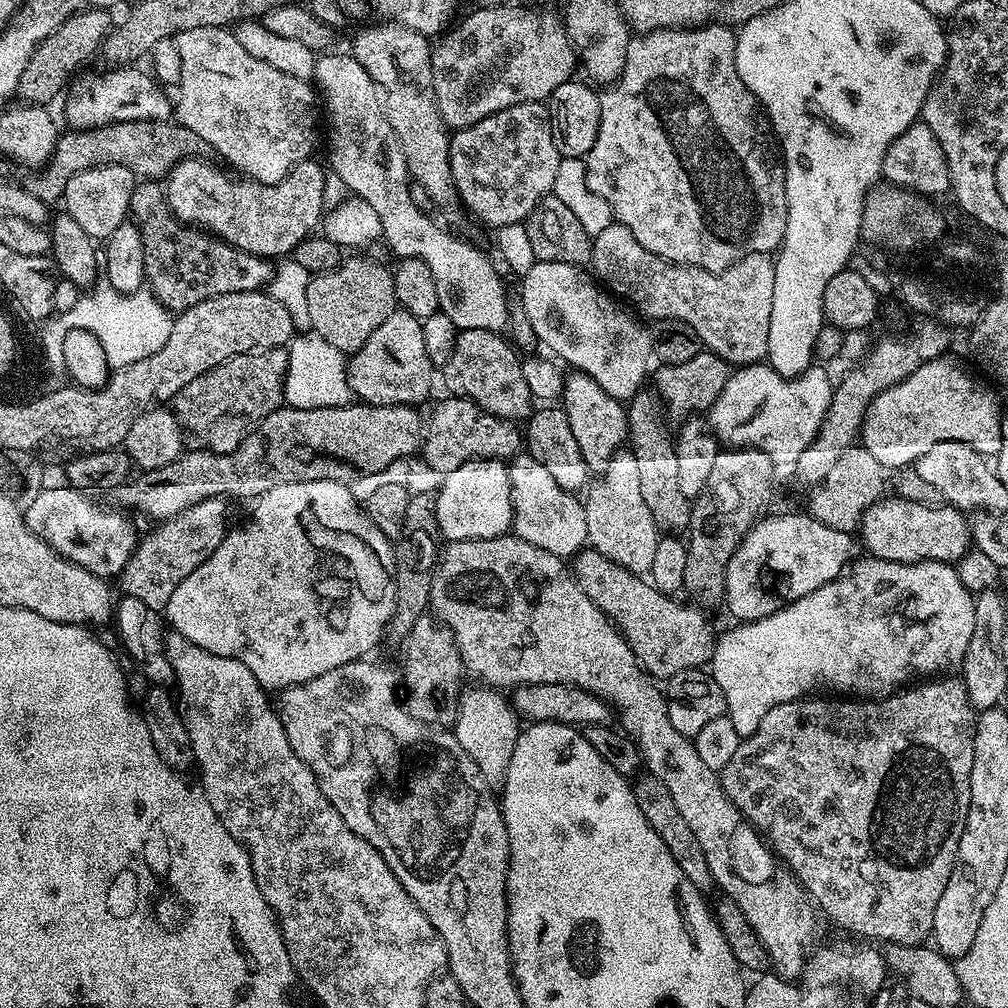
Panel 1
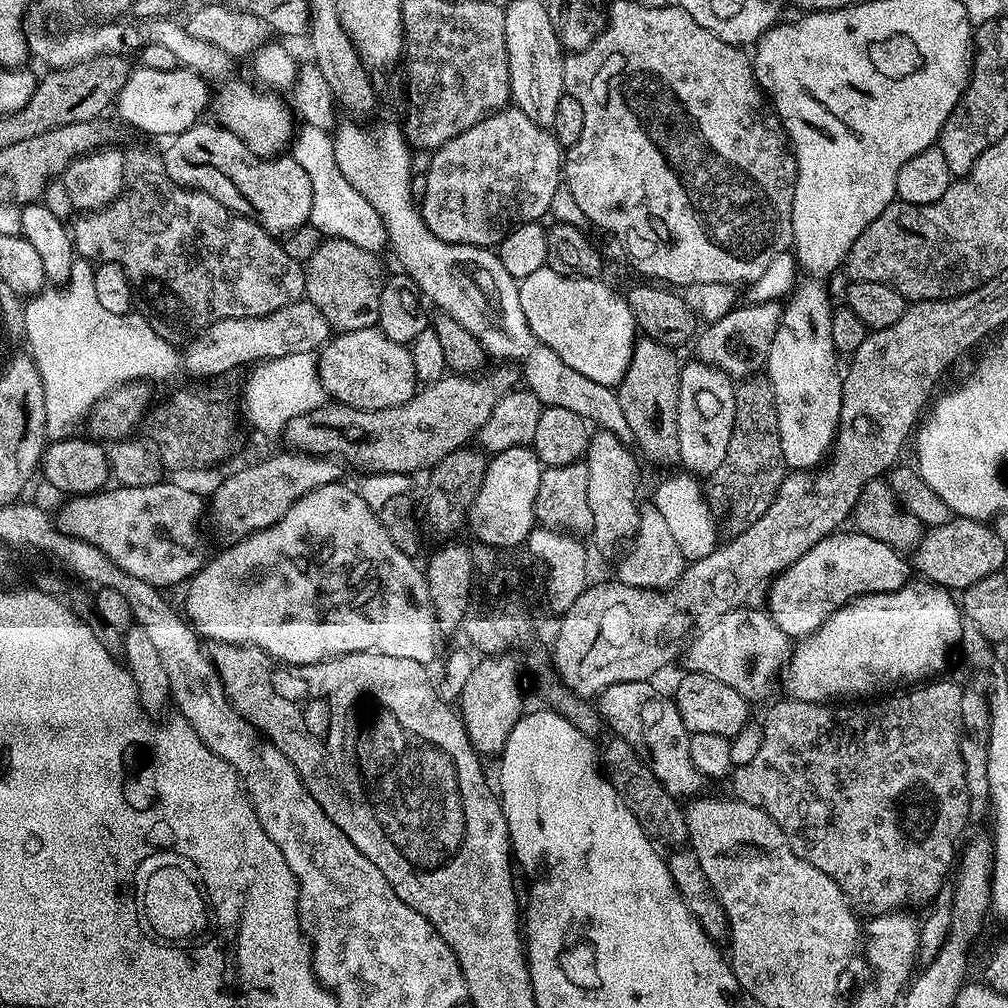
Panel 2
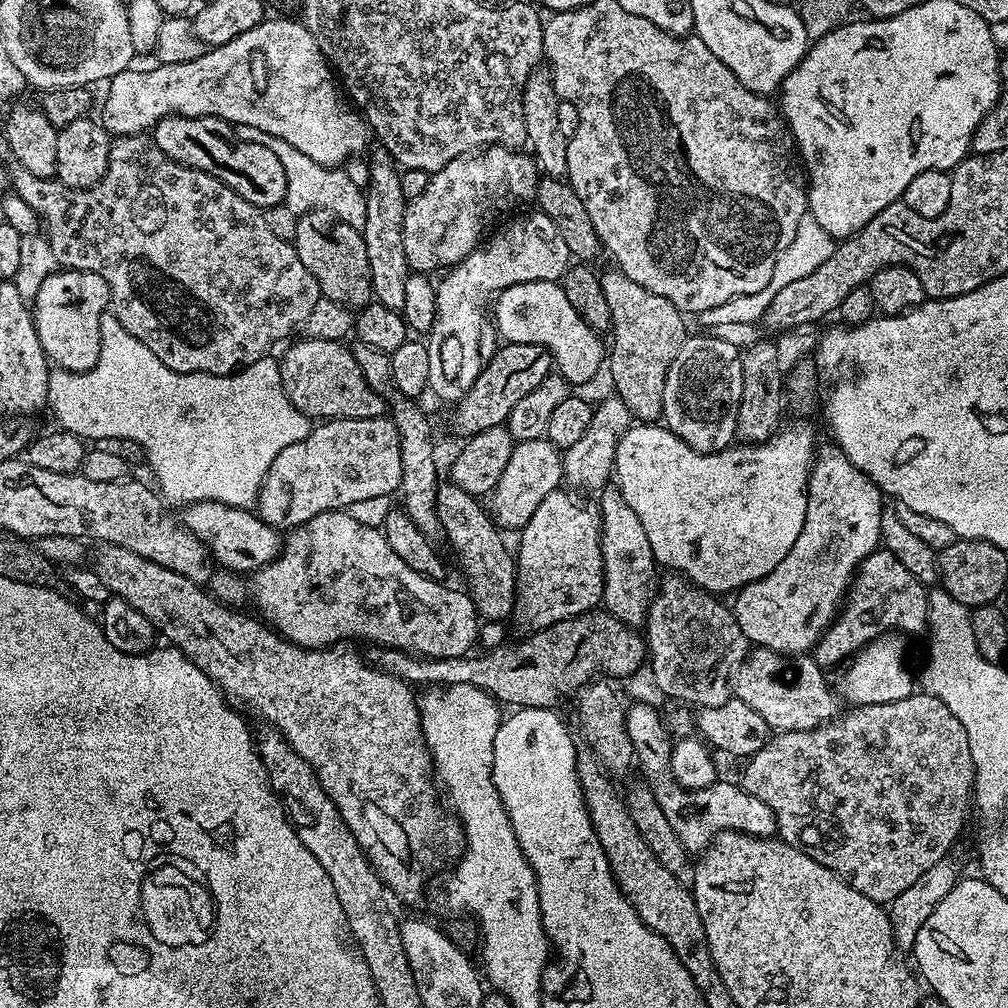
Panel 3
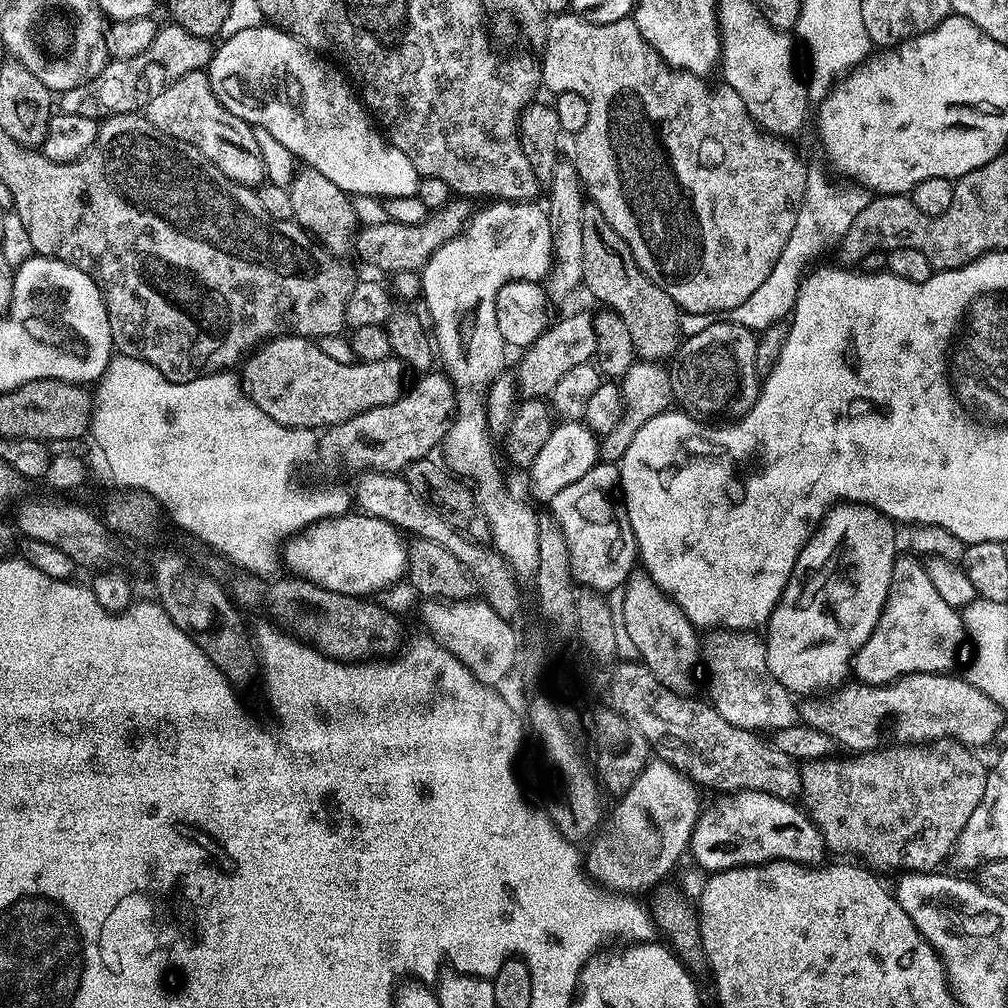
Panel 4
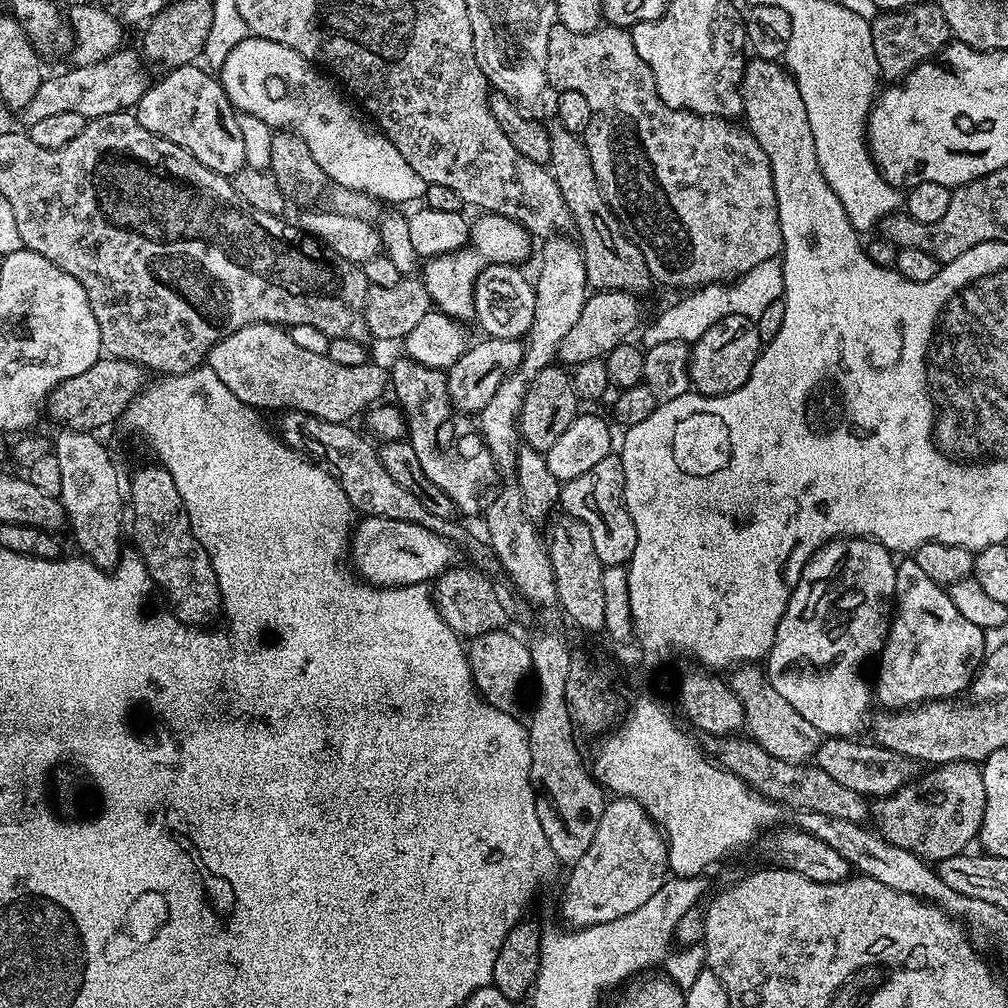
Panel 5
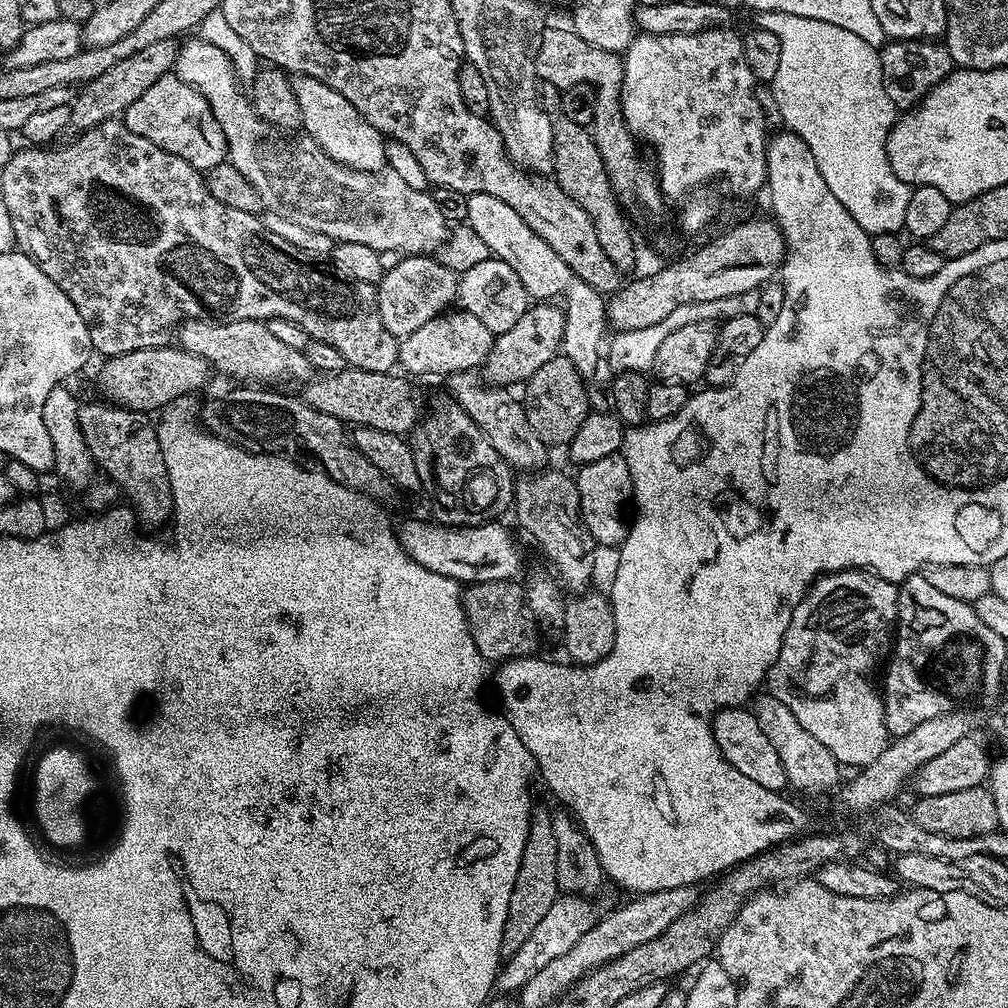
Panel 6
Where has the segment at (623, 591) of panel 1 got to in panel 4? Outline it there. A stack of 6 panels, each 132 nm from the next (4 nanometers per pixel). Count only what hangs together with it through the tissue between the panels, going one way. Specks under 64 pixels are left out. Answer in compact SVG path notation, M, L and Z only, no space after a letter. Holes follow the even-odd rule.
M919 672L899 676L890 684L848 682L827 694L805 699L808 701L799 705L798 716L852 754L873 752L889 742L923 744L933 740L956 740L981 750L1000 730L1000 707L967 679L952 675Z

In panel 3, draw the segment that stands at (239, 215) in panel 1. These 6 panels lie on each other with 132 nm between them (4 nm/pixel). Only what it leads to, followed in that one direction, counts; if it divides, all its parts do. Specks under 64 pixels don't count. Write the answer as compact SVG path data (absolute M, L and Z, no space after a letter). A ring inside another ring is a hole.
M167 116L151 129L150 135L170 159L218 178L255 208L263 210L285 203L286 172L278 154L256 141L240 141L233 125L219 116Z

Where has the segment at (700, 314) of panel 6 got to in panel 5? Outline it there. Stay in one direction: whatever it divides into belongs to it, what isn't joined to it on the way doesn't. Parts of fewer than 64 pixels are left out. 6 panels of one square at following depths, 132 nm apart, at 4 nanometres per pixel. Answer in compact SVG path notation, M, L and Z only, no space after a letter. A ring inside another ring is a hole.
M779 259L767 260L754 270L747 272L745 276L732 283L707 284L704 288L689 291L681 298L677 304L672 304L648 329L645 327L644 340L648 348L658 346L658 342L670 342L671 340L681 340L689 346L695 344L714 322L726 318L730 314L739 316L751 316L753 318L762 314L770 302L781 299L784 295L784 270Z

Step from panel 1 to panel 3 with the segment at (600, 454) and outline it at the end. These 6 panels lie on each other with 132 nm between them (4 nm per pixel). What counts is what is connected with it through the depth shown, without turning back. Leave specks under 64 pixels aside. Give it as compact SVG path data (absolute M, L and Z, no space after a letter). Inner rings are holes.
M611 486L600 496L598 511L600 513L600 541L604 558L604 598L603 607L609 616L618 618L629 626L643 625L648 618L648 608L658 595L658 565L650 550L650 538L646 538L646 530L642 522L638 522L638 514L630 510L626 498L620 493L619 487Z

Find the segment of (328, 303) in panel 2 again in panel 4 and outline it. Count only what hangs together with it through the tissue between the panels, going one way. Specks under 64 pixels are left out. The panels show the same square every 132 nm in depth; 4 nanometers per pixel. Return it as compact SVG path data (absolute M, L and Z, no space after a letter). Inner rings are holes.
M304 166L295 173L288 188L292 220L299 224L309 236L315 238L323 247L333 254L340 254L353 247L354 233L358 228L355 206L349 193L343 192L326 174L318 174L318 170Z

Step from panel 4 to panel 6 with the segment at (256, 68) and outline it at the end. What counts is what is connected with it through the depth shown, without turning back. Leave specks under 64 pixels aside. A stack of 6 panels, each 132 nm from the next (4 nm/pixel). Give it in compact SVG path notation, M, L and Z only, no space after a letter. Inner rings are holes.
M309 76L293 79L291 83L298 105L298 116L304 119L303 131L331 160L356 172L376 174L385 167L385 137L374 126L365 122L362 114L358 114L358 110L354 110L354 106L350 106L350 102L346 102L346 98L338 94L338 90Z

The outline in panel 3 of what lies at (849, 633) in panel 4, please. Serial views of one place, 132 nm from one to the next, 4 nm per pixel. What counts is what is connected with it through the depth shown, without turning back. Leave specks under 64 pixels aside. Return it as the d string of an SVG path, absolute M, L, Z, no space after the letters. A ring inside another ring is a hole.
M821 447L808 476L808 505L804 515L802 534L790 546L790 554L770 570L761 580L747 584L735 593L734 611L738 624L748 640L756 646L769 648L781 654L808 654L815 649L819 639L832 627L846 600L846 593L853 583L861 564L872 552L881 547L880 531L886 511L886 497L869 476L854 466L848 455L839 447Z

